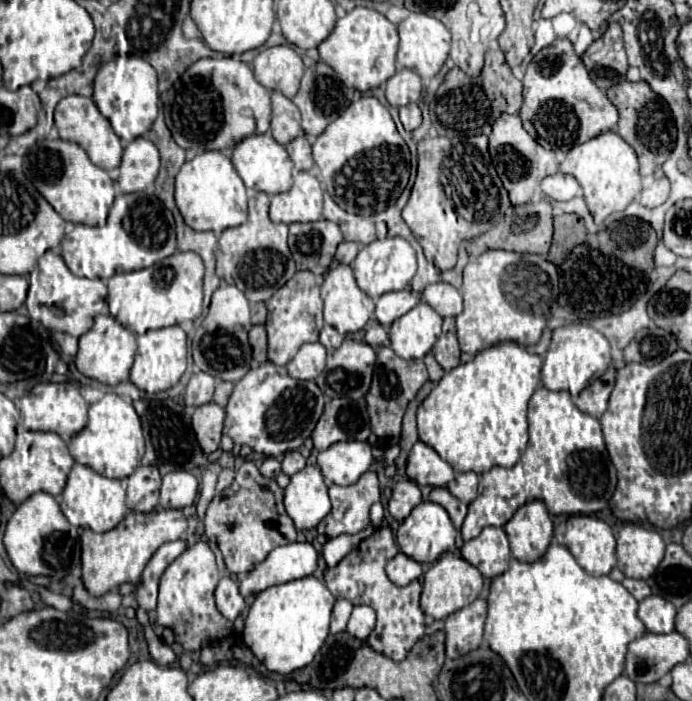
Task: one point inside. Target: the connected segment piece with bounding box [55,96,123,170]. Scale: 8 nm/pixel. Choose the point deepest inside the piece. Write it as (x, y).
(77, 119)

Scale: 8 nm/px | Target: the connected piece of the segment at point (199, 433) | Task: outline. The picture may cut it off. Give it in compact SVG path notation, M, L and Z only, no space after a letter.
M209 402L209 404L203 404L203 406L195 408L193 430L195 430L199 446L203 448L205 454L211 454L219 448L225 416L227 416L225 408L221 408L215 402Z

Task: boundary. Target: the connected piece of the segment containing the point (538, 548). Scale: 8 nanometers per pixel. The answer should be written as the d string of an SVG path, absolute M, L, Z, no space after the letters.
M543 502L523 504L505 524L511 554L521 562L539 560L553 540L553 522Z

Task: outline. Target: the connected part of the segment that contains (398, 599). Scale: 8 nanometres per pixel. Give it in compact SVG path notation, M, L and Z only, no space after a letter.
M381 528L373 536L361 540L337 566L323 570L325 584L335 598L345 598L355 606L371 606L377 612L377 628L369 634L367 644L391 660L403 660L411 646L425 634L425 614L419 606L421 584L415 580L409 586L399 588L391 584L385 574L385 564L397 552L399 548L391 530Z

